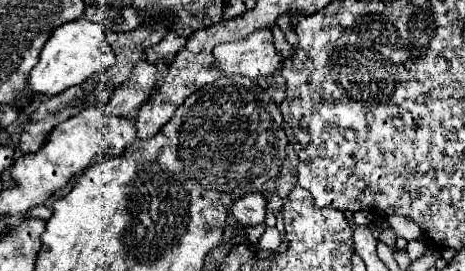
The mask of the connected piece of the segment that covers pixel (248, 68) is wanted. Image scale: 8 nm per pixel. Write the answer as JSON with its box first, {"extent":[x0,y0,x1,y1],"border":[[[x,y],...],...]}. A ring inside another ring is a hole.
{"extent":[213,29,281,79],"border":[[[259,29],[251,37],[223,43],[213,49],[215,67],[223,77],[243,75],[255,79],[259,75],[271,75],[281,67],[281,55],[273,45],[273,33]]]}

